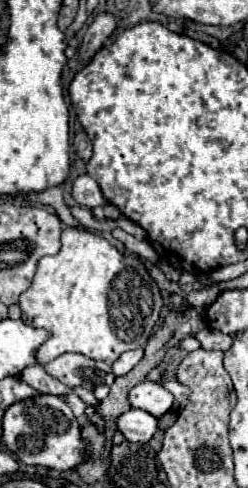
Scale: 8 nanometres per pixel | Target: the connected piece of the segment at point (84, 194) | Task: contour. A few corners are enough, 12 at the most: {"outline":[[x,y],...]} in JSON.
{"outline":[[90,175],[72,183],[72,197],[80,205],[94,208],[107,203]]}

